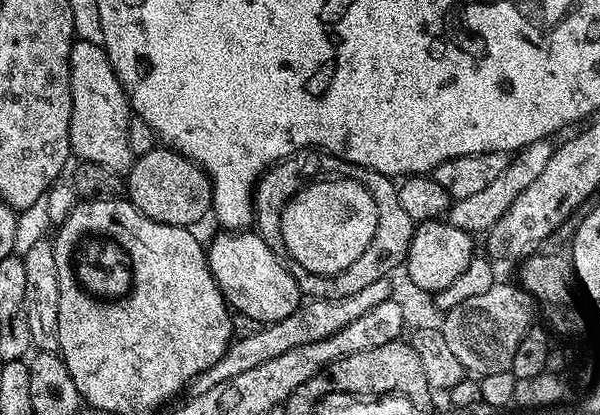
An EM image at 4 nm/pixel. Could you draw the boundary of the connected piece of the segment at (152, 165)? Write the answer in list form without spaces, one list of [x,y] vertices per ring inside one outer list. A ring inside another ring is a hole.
[[[155,148],[135,157],[134,166],[124,178],[125,197],[148,220],[173,226],[197,227],[202,217],[211,213],[210,177],[192,160],[169,148]]]

